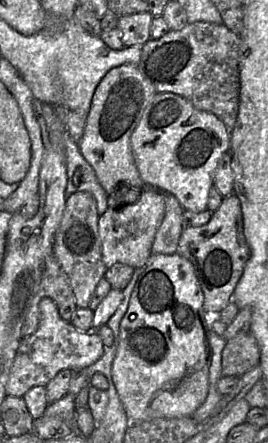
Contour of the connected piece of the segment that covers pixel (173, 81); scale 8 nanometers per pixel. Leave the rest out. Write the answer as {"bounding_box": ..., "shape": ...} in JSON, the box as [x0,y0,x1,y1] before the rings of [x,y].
{"bounding_box":[138,21,239,132],"shape":[[[199,21],[187,23],[180,30],[169,30],[158,39],[149,39],[142,46],[138,68],[153,84],[156,92],[171,92],[184,97],[196,109],[214,114],[229,132],[235,125],[239,105],[239,60],[238,34],[229,30],[223,23]]]}

